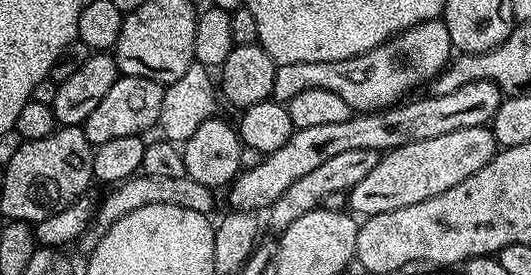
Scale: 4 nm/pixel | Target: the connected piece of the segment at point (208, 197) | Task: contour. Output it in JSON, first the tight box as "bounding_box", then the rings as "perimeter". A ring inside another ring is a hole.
{"bounding_box":[81,174,215,249],"perimeter":[[[145,174],[132,175],[123,183],[116,183],[111,191],[104,197],[93,211],[93,218],[87,228],[87,234],[82,236],[81,243],[87,249],[95,246],[98,239],[111,228],[121,217],[133,213],[133,209],[141,209],[145,205],[181,205],[181,209],[193,209],[194,211],[210,212],[215,199],[212,188],[201,185],[197,181],[188,179],[186,175],[181,177],[149,177]]]}

